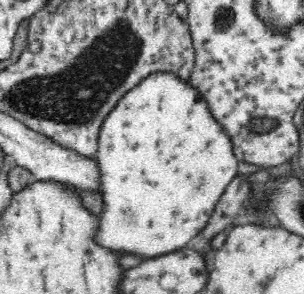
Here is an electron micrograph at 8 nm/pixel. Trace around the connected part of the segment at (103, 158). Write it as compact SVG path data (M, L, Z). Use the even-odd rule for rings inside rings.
M155 71L139 81L139 85L131 88L113 107L102 123L98 137L98 153L96 162L99 166L100 184L98 192L103 198L103 213L99 215L99 229L94 235L94 240L111 251L123 251L141 259L155 258L173 251L182 250L197 233L208 224L209 218L217 207L227 184L239 174L239 161L235 156L233 144L222 125L211 115L205 98L190 84L189 80L179 79L170 71Z

